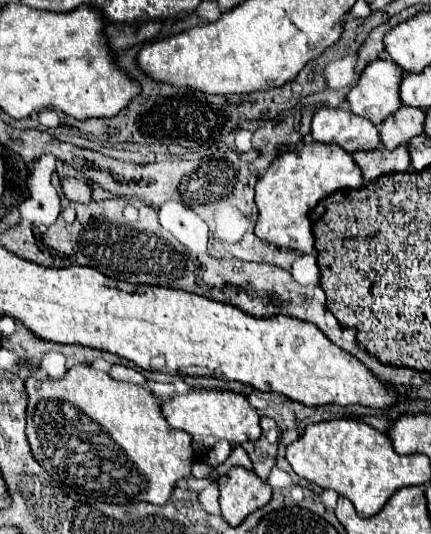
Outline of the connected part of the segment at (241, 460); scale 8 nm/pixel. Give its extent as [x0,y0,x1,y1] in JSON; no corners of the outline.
[215,447,253,475]

